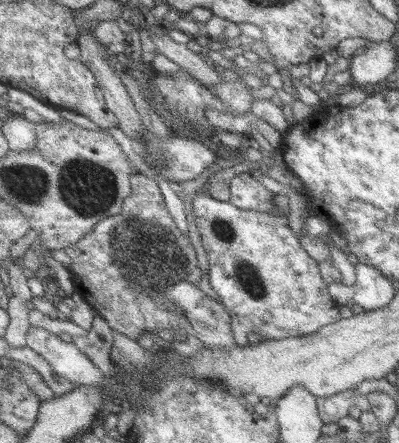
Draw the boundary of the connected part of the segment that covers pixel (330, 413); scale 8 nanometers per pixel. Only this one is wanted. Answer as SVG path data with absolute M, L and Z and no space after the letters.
M352 389L316 399L317 412L323 424L336 423L348 415L348 410L355 405L361 412L369 411L370 404L365 395L353 393Z

